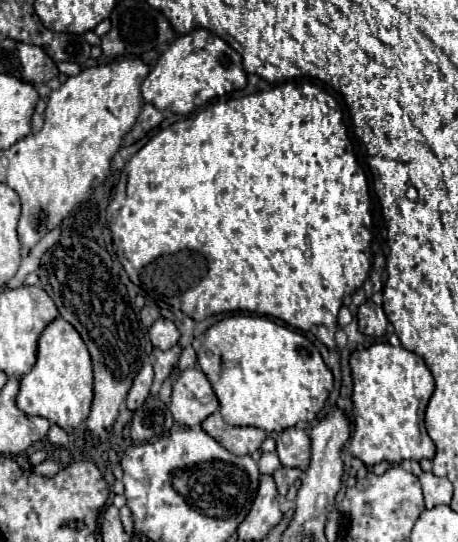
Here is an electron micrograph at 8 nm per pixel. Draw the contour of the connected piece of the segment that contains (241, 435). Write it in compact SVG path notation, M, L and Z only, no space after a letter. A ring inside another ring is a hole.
M219 412L207 416L201 422L201 428L207 434L211 434L211 438L215 438L223 448L227 448L231 454L237 456L253 454L267 438L267 434L261 428L239 428L225 424Z

